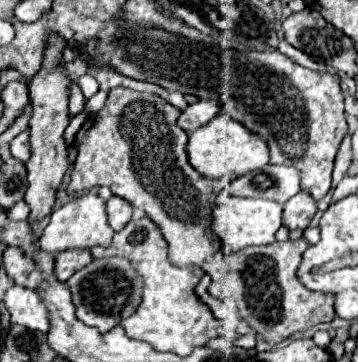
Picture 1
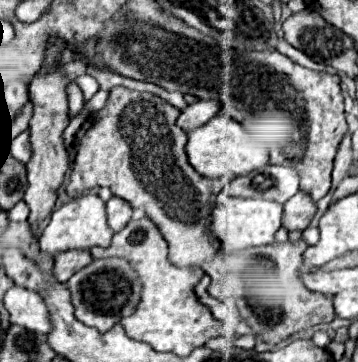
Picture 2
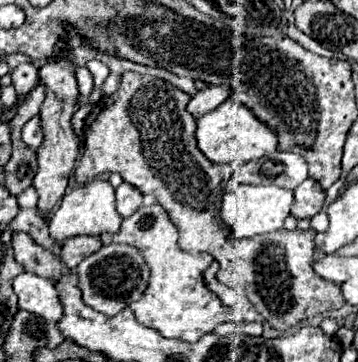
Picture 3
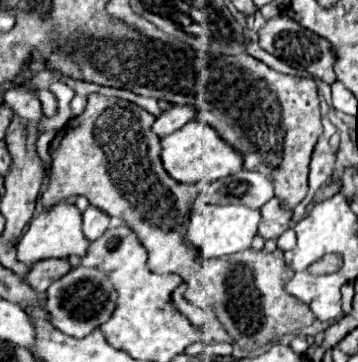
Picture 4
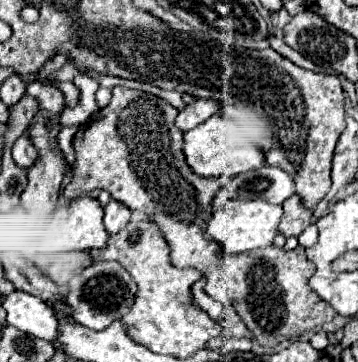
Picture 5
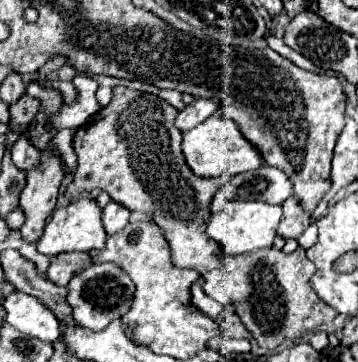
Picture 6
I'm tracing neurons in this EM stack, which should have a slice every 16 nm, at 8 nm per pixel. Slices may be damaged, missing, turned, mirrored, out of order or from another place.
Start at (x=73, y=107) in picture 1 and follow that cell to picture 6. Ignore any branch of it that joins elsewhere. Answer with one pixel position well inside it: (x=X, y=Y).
(x=69, y=92)

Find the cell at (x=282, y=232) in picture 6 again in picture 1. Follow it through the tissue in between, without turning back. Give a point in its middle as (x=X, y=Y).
(x=297, y=214)

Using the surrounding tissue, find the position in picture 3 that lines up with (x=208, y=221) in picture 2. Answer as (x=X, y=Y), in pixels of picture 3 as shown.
(x=218, y=207)

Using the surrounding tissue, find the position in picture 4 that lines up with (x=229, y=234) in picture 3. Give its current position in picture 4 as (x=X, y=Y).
(x=197, y=254)

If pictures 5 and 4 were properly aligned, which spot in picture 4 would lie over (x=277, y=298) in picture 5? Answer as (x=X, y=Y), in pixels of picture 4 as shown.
(x=256, y=303)

